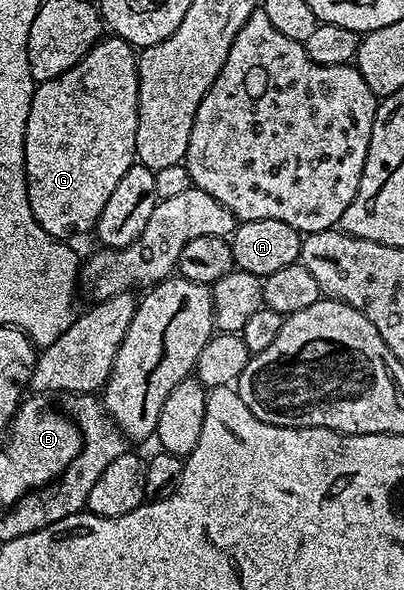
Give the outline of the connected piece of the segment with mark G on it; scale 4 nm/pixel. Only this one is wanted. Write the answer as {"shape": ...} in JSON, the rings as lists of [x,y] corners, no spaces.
{"shape":[[[115,37],[101,38],[96,43],[78,65],[74,65],[66,73],[54,77],[50,81],[39,84],[30,101],[30,117],[26,117],[26,137],[24,138],[24,168],[26,169],[25,181],[28,182],[28,204],[42,229],[48,235],[53,235],[56,239],[64,241],[67,235],[84,235],[95,228],[98,217],[102,217],[102,209],[106,206],[106,201],[110,193],[114,193],[118,181],[122,181],[126,169],[130,169],[132,164],[137,162],[136,157],[136,130],[138,129],[138,58],[137,48],[131,47],[124,39]]]}

